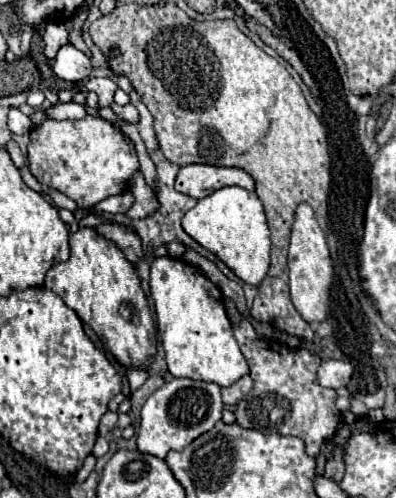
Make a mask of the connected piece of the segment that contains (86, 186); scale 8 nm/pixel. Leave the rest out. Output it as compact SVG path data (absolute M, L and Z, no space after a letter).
M85 116L81 120L45 120L31 132L29 142L29 170L31 174L45 186L51 186L71 200L75 200L81 208L89 208L105 200L107 196L115 196L127 190L127 182L135 170L139 170L139 160L133 148L133 142L127 142L123 134L113 128L107 120Z

